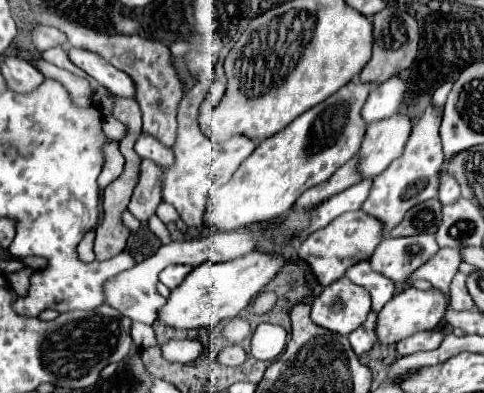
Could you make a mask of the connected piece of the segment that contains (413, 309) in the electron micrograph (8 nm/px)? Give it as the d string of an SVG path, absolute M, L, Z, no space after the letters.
M413 286L401 290L397 296L393 296L383 310L377 316L377 326L375 326L375 334L377 334L377 342L379 344L397 344L399 340L403 340L405 336L411 336L413 332L421 332L421 330L433 330L441 318L443 312L447 308L447 300L445 296L437 290L417 290Z

